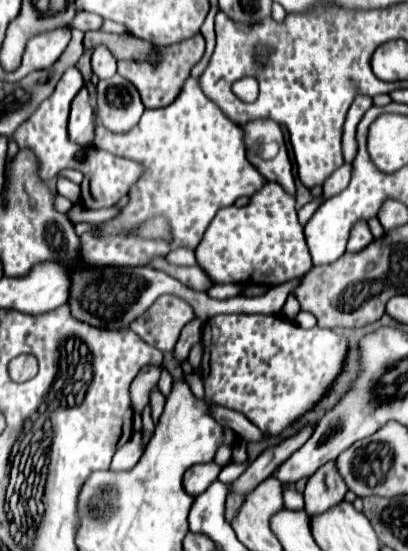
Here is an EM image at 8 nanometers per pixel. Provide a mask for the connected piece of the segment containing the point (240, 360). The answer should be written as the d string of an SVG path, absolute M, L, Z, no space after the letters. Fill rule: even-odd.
M220 314L220 316L214 316L214 318L210 318L204 324L202 344L206 344L206 358L204 358L204 364L202 364L202 380L204 380L205 388L204 399L207 402L212 402L212 404L218 404L218 406L224 406L224 408L232 408L232 410L242 412L264 434L274 434L274 436L276 434L282 434L282 430L286 430L300 416L304 416L306 412L310 412L328 394L328 390L332 388L332 384L336 382L336 378L340 376L340 372L344 370L344 360L346 360L346 354L348 354L348 338L346 336L336 334L336 332L326 330L326 328L320 328L320 326L314 326L314 328L304 330L296 322L290 322L290 320L286 320L282 316L276 316L276 314L268 314L268 316L266 314Z

